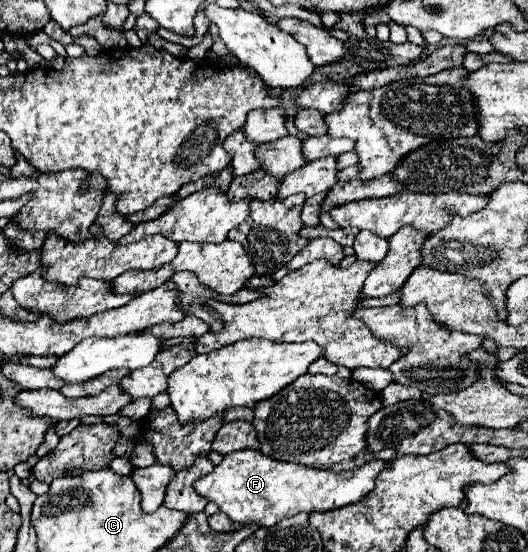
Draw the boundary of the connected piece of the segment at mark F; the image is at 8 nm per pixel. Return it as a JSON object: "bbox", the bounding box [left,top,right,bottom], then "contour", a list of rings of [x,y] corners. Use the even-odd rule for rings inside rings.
{"bbox":[195,450,387,528],"contour":[[[237,450],[223,458],[215,470],[195,482],[195,490],[215,502],[233,522],[259,524],[263,528],[291,518],[299,512],[327,512],[347,504],[355,504],[375,486],[379,472],[387,470],[387,460],[371,460],[347,472],[333,472],[295,462],[281,462],[261,454],[259,450]]]}

